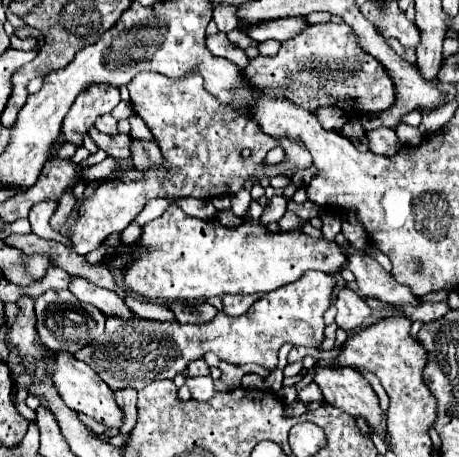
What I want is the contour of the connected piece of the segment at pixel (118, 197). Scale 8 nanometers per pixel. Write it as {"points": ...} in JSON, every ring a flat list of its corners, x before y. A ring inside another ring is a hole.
{"points":[[197,69,187,73,181,79,171,79,171,77,163,77,161,73,143,71,135,79,131,79,131,83,127,87,129,87,129,93,131,93,131,103,133,103,135,113,147,123,153,137,157,137,157,141,159,141,159,149,163,153,163,169,153,169,151,167,147,171,139,171,135,167,121,167,113,179,99,181,95,193,83,197,83,203,79,205,79,211,77,211,75,227,67,235,73,249,79,255,87,255,89,251,97,249,109,233,123,231,125,227,129,227,129,223,135,221,135,217,141,213,141,209,145,207,145,203,149,199,155,199,155,197,213,199,213,197,221,197,221,195,233,195,233,193,243,189,243,183,247,179,257,181,259,177,275,177,275,175,291,177,297,169,311,167,311,163,313,163,311,153,305,149,305,145,301,141,271,139,269,135,265,135,261,131,261,127,255,121,249,119,249,115,243,109,239,111,237,107,219,103,203,87,203,77],[275,145,281,145,285,149,285,159,277,165,265,165,265,155],[245,147,249,147,253,151,253,155,249,159,241,157,241,149,245,149]]}

